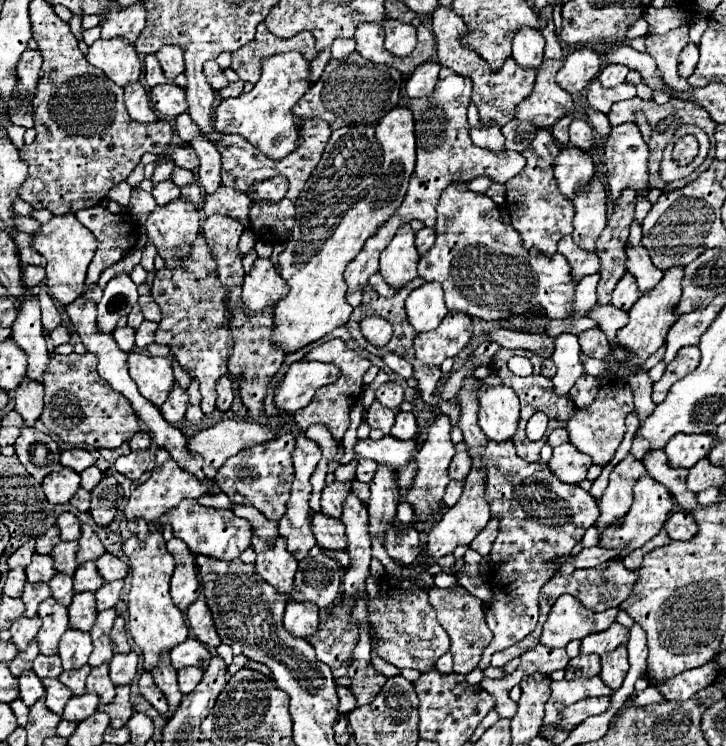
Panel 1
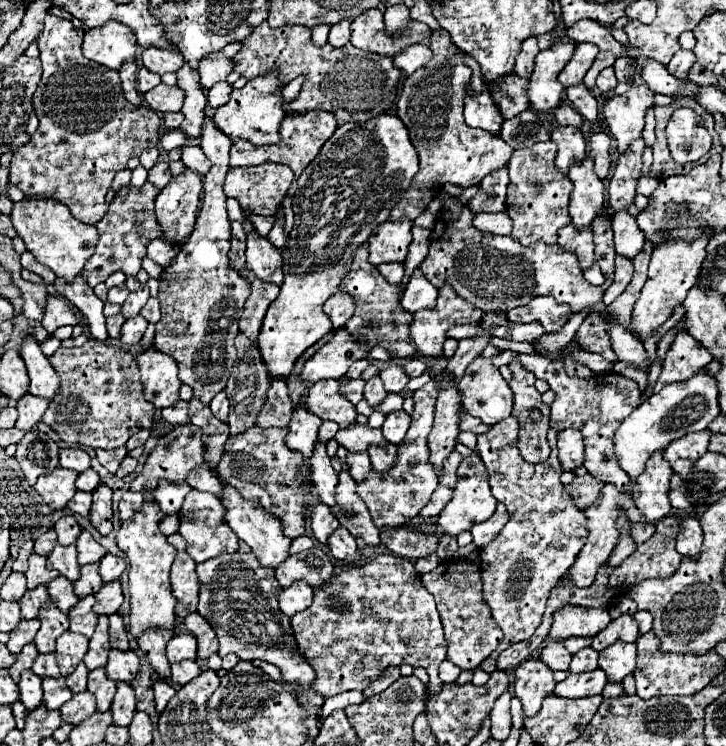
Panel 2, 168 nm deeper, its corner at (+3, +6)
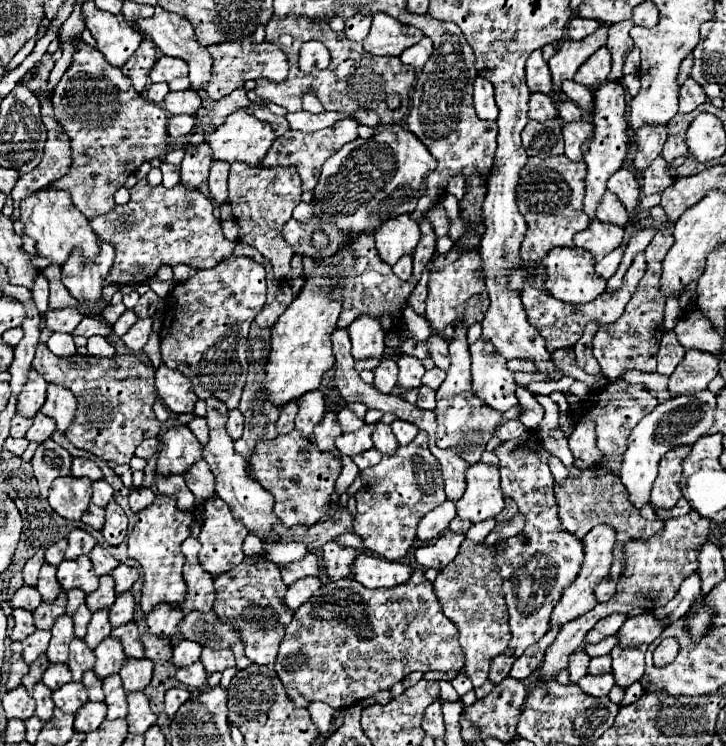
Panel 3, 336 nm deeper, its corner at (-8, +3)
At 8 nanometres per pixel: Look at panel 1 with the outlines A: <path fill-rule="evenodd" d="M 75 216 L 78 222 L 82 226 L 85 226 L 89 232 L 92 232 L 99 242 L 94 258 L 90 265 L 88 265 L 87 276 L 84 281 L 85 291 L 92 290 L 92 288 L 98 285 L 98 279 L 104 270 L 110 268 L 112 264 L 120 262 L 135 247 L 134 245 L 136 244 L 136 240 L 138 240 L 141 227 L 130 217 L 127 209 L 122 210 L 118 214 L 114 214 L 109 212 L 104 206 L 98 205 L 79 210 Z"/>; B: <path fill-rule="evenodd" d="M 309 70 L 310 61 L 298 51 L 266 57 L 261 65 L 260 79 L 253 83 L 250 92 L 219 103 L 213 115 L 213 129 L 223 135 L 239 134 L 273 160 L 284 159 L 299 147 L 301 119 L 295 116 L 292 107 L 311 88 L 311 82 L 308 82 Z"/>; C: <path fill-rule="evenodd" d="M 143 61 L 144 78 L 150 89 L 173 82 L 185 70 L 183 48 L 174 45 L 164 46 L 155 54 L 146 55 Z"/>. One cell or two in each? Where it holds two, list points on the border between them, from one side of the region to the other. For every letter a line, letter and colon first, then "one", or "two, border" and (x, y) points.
A: one
B: one
C: two, border (155, 54), (155, 60), (159, 64), (161, 71), (171, 81)

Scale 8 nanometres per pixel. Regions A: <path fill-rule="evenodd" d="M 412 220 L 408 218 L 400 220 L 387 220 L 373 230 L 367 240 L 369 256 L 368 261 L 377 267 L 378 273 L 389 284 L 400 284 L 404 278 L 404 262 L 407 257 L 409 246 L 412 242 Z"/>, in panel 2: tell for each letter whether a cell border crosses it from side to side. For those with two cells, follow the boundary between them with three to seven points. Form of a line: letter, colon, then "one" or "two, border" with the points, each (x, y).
A: two, border (403, 264), (383, 262), (376, 266)

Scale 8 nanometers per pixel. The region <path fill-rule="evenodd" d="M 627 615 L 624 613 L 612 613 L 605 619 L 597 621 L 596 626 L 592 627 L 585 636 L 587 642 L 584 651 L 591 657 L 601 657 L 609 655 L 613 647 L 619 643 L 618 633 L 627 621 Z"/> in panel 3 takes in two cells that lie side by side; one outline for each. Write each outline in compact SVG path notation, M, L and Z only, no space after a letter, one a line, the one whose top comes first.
M616 612L608 615L605 619L600 619L600 621L597 621L596 626L588 631L585 642L596 644L606 639L606 637L617 635L624 622L627 621L626 616L624 613Z
M618 634L606 637L606 639L600 641L600 643L590 644L587 643L584 647L584 651L591 657L601 657L601 655L609 655L613 647L616 647L619 643Z

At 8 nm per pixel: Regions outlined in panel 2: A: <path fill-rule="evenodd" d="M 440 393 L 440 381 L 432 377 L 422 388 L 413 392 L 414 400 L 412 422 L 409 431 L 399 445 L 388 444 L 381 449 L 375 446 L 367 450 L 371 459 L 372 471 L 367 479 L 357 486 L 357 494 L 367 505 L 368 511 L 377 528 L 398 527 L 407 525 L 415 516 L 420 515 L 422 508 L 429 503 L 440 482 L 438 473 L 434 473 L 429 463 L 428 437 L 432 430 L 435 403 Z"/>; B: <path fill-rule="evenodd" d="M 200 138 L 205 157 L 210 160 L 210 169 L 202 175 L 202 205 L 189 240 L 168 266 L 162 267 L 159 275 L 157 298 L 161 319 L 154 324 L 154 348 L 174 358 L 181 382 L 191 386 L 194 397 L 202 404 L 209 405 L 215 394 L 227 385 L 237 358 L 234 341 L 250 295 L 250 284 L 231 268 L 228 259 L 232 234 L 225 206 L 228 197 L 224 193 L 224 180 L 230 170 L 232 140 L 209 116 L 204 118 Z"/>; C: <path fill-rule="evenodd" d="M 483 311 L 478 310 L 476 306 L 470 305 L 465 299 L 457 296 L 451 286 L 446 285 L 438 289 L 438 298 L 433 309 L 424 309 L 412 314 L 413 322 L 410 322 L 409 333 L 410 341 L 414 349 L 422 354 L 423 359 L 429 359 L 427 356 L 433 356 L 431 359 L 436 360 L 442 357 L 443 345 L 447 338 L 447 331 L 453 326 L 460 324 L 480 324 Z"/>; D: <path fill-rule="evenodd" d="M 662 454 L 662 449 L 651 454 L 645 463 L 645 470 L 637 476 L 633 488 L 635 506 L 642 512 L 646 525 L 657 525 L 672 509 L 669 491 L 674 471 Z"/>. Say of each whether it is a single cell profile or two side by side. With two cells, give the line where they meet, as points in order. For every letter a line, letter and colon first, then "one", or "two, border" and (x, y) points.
A: two, border (398, 445), (394, 464), (390, 470), (382, 473), (372, 471)
B: one
C: one
D: one

